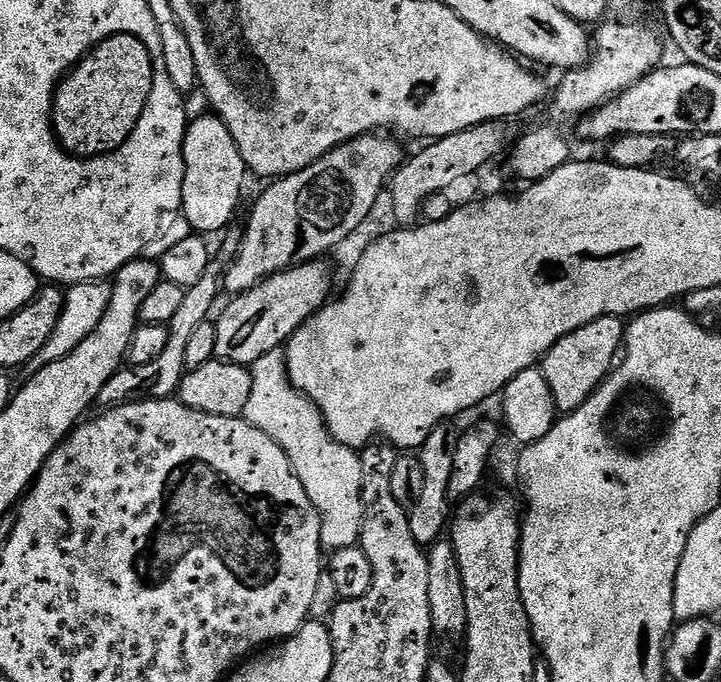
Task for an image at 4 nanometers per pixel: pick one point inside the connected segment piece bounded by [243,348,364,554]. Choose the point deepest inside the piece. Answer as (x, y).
(332, 473)

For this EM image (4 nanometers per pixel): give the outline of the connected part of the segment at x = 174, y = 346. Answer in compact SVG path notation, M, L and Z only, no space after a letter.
M218 258L213 259L202 278L184 290L182 306L178 310L178 314L174 314L172 323L167 325L166 350L162 350L162 354L158 354L158 358L146 362L146 366L121 367L120 371L114 374L114 378L110 378L110 382L106 382L106 386L102 386L102 394L98 394L96 404L101 409L116 408L119 404L129 404L135 400L149 398L167 400L177 395L186 371L186 346L194 335L196 327L209 323L210 317L213 315L212 307L215 306L216 299L224 292L225 271L225 261L222 262Z

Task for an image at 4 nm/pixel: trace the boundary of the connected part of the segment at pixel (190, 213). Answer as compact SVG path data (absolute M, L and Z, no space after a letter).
M200 126L189 127L184 133L182 216L188 219L188 224L192 227L189 229L193 233L223 233L240 204L240 191L244 188L244 176L246 177L244 159L228 128L196 127Z

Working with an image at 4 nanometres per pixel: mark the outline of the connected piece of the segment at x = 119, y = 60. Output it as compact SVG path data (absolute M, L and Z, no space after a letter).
M112 35L97 44L53 93L52 126L61 147L77 158L103 156L121 148L149 101L154 76L151 49L137 36Z

